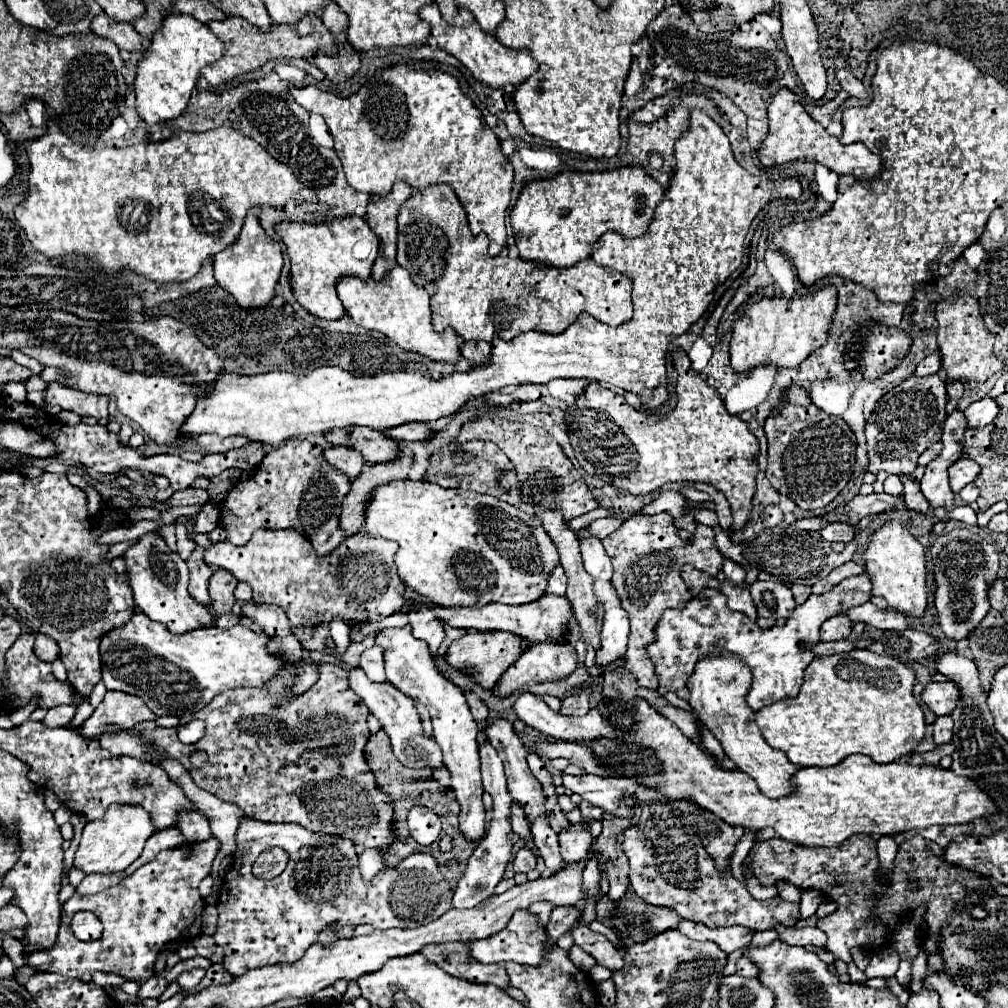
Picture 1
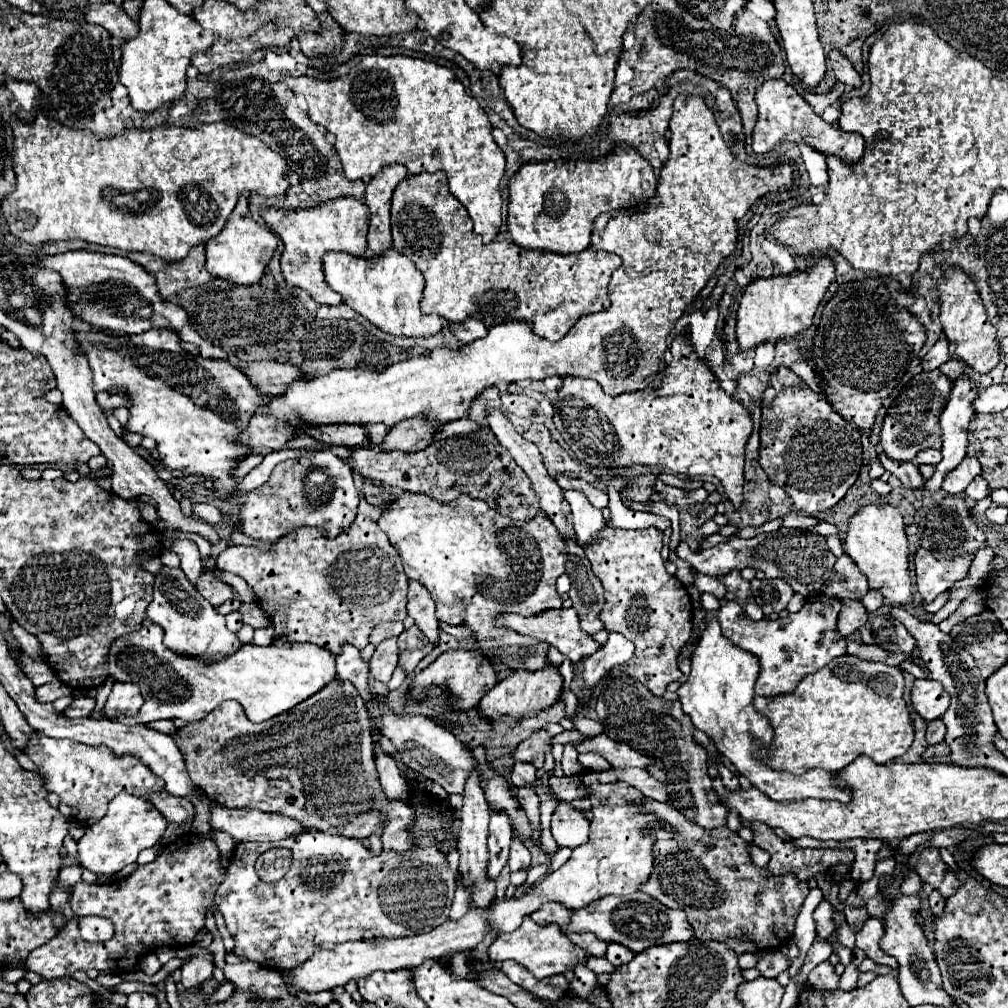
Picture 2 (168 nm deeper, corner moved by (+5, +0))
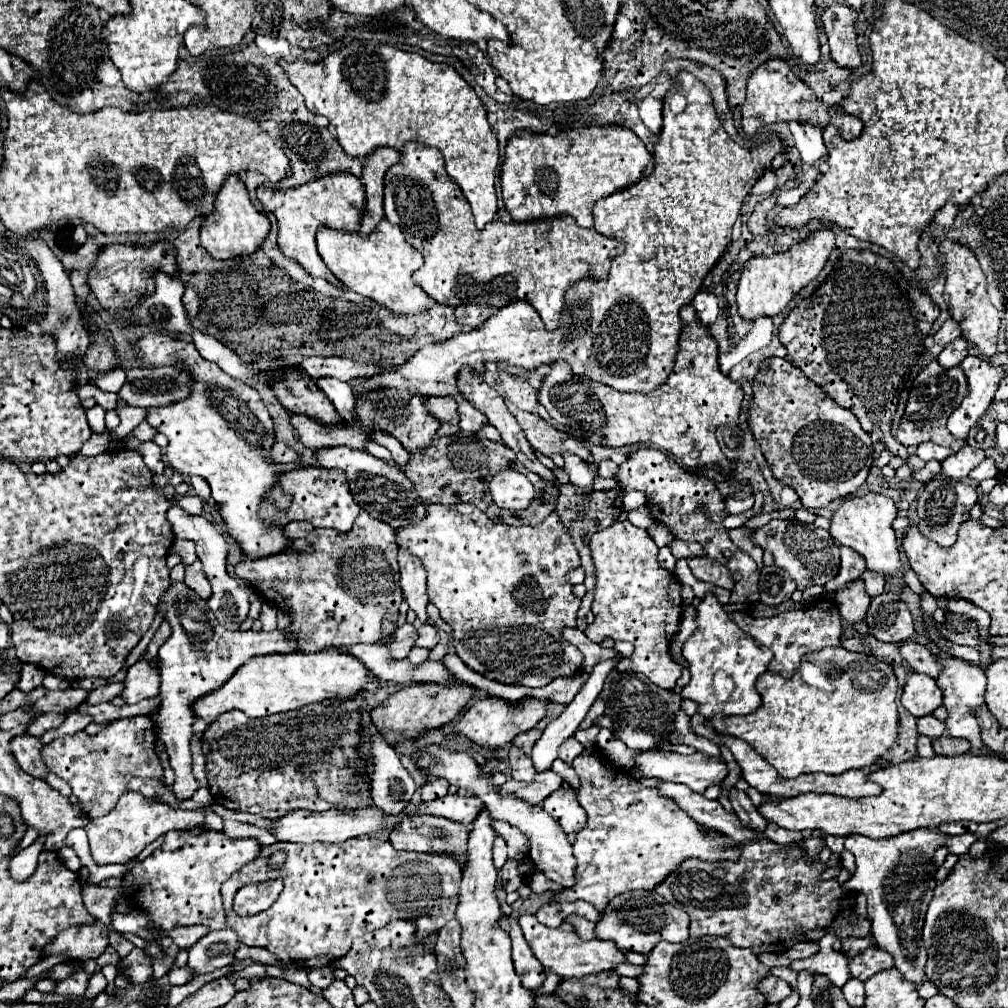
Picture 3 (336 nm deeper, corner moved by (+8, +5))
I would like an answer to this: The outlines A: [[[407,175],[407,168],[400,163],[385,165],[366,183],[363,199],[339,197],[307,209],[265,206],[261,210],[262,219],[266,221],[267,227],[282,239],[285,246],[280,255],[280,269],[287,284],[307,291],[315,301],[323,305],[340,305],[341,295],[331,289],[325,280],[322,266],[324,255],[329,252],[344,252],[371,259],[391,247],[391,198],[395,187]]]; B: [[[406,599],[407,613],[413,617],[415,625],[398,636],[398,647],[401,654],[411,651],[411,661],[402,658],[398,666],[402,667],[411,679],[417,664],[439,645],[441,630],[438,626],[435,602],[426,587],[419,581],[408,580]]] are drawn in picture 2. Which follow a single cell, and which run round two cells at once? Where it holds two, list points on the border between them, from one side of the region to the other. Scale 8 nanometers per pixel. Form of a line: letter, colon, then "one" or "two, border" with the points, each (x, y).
A: two, border (363, 199), (369, 211), (366, 249), (363, 255)
B: two, border (414, 626), (426, 636), (437, 645)

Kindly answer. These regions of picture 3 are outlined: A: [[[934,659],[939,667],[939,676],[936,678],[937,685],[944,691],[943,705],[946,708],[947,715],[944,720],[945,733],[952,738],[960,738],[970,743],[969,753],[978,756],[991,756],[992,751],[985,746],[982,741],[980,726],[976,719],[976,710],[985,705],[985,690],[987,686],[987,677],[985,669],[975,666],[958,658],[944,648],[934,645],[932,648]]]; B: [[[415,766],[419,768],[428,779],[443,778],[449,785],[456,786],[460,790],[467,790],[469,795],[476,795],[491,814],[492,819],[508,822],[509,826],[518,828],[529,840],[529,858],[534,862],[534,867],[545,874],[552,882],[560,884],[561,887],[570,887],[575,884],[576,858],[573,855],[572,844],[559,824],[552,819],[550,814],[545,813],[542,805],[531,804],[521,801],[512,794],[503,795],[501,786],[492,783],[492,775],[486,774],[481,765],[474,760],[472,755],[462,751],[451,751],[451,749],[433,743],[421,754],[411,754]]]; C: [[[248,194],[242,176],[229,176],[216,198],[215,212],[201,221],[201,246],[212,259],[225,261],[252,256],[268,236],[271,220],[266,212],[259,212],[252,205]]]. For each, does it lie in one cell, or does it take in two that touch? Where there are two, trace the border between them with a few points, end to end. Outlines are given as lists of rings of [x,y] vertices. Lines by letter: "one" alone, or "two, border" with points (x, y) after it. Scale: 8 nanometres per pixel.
A: one
B: one
C: one

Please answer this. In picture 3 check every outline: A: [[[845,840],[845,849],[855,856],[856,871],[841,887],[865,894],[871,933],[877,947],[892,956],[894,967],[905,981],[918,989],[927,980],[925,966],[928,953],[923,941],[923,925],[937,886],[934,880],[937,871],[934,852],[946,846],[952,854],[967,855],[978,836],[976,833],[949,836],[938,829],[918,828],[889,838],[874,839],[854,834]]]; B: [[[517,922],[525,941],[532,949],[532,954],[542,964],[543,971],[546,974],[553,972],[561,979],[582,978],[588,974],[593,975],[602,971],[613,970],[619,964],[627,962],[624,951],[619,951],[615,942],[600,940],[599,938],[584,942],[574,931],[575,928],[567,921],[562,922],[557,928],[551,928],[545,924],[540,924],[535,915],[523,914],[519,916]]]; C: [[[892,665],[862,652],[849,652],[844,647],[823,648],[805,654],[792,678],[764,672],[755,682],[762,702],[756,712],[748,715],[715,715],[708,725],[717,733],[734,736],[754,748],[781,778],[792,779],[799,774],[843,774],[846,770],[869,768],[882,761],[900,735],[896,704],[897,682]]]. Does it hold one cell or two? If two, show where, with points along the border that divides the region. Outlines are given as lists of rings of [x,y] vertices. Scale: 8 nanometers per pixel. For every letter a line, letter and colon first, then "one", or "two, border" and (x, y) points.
A: one
B: one
C: one

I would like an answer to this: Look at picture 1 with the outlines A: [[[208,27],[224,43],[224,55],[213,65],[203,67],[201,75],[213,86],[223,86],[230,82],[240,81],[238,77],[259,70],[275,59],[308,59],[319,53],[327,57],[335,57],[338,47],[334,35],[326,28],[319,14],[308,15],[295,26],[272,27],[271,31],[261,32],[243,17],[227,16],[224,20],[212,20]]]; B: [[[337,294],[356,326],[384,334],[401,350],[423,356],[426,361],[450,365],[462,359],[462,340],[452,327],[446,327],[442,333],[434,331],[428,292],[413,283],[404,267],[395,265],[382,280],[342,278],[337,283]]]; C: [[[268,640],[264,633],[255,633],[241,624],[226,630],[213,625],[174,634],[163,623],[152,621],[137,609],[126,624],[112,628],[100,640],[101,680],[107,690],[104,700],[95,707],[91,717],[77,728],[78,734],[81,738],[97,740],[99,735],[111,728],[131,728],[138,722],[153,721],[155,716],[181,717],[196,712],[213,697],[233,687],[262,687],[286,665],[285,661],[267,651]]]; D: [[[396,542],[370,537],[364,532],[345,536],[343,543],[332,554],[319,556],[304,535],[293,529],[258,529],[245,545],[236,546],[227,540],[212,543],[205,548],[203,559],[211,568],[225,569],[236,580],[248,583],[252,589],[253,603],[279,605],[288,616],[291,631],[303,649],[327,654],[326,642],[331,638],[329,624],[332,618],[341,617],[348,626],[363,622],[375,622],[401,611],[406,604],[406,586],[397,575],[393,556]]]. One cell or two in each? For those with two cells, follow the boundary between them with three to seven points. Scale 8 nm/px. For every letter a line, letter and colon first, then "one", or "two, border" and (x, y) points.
A: one
B: one
C: two, border (107, 690), (118, 689), (138, 696), (155, 715)
D: one

